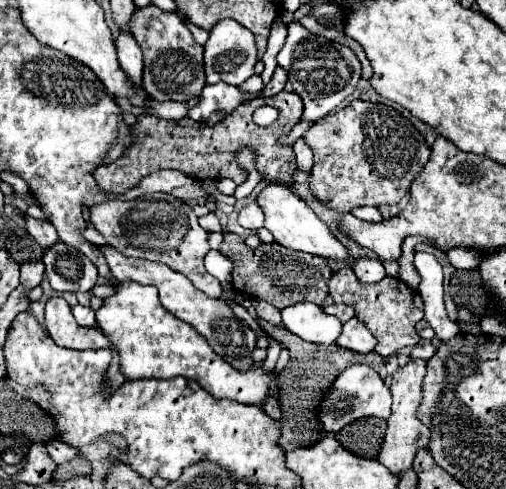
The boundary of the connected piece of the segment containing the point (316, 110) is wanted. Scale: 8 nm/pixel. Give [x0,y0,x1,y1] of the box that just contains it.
[277,22,361,122]

